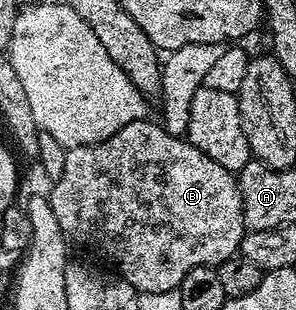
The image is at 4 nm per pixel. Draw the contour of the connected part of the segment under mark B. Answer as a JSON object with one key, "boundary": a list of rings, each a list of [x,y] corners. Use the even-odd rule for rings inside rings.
{"boundary":[[[143,119],[128,123],[128,127],[120,127],[120,131],[116,131],[116,135],[95,145],[69,146],[64,159],[64,171],[61,173],[60,179],[52,182],[49,186],[50,193],[48,192],[50,206],[56,214],[56,223],[60,223],[60,231],[66,236],[67,242],[74,244],[75,241],[78,245],[87,245],[92,252],[99,253],[107,261],[105,264],[111,270],[116,271],[118,276],[125,281],[132,283],[132,287],[139,293],[172,291],[182,284],[184,275],[188,275],[188,271],[205,265],[217,267],[239,252],[242,238],[248,232],[246,220],[242,214],[242,192],[238,186],[237,176],[224,167],[220,167],[220,163],[216,163],[216,159],[208,159],[208,155],[204,155],[204,151],[197,149],[190,140],[168,135],[168,131],[163,129],[157,120],[150,120]]]}

